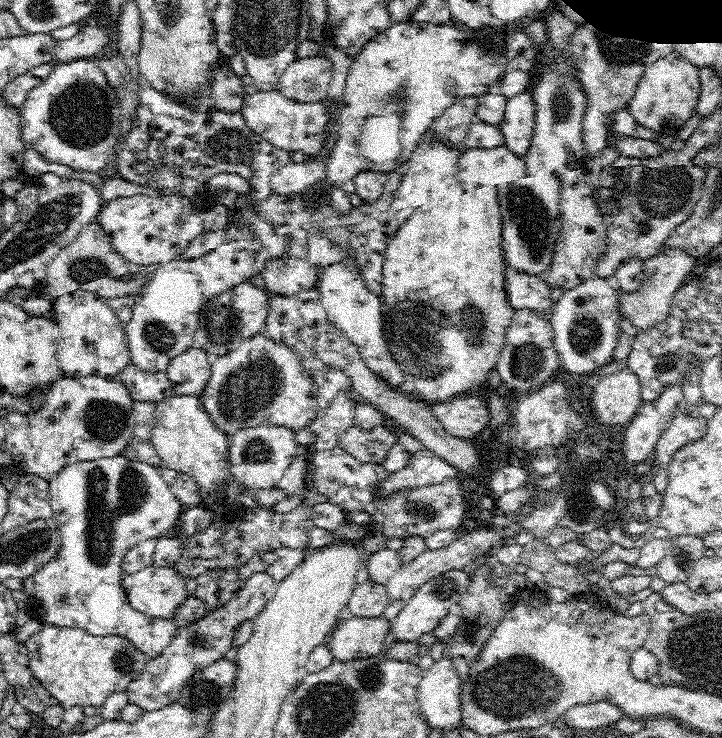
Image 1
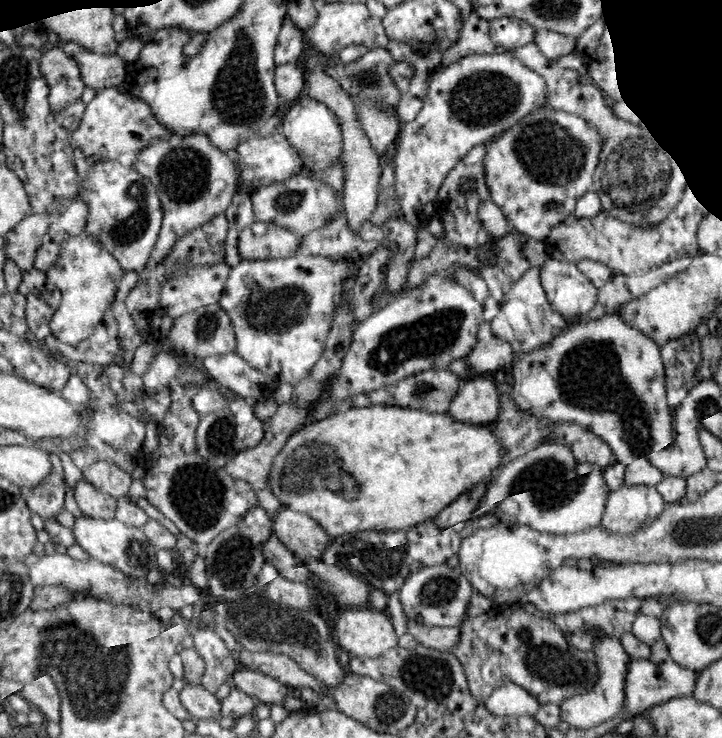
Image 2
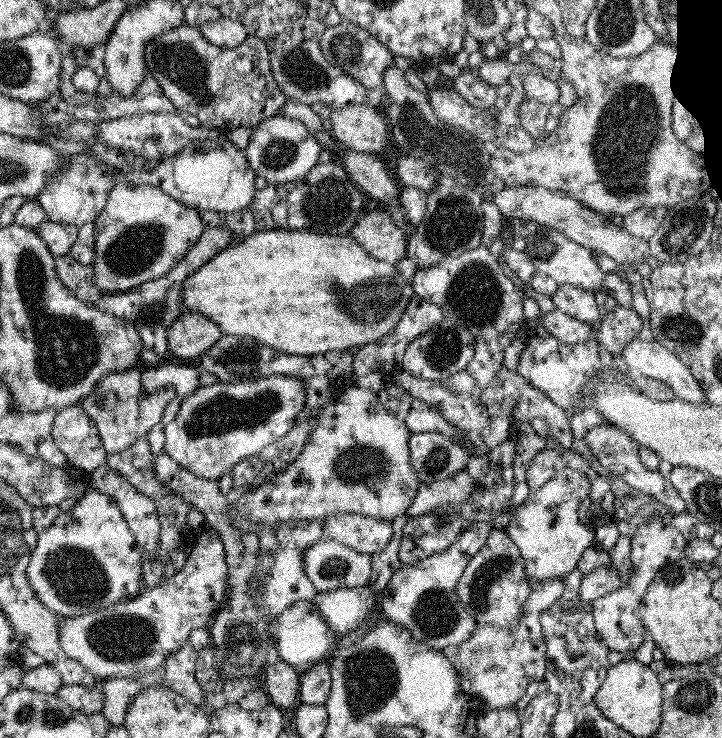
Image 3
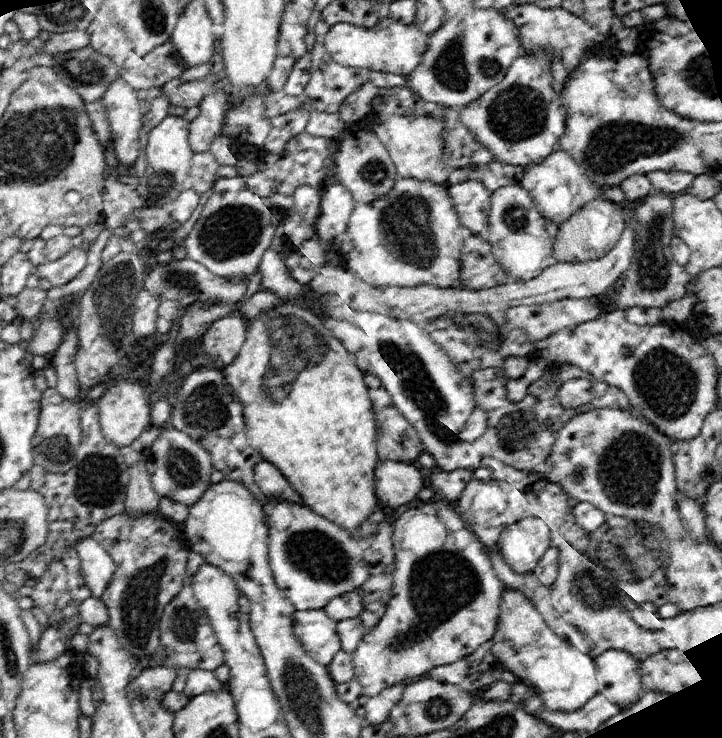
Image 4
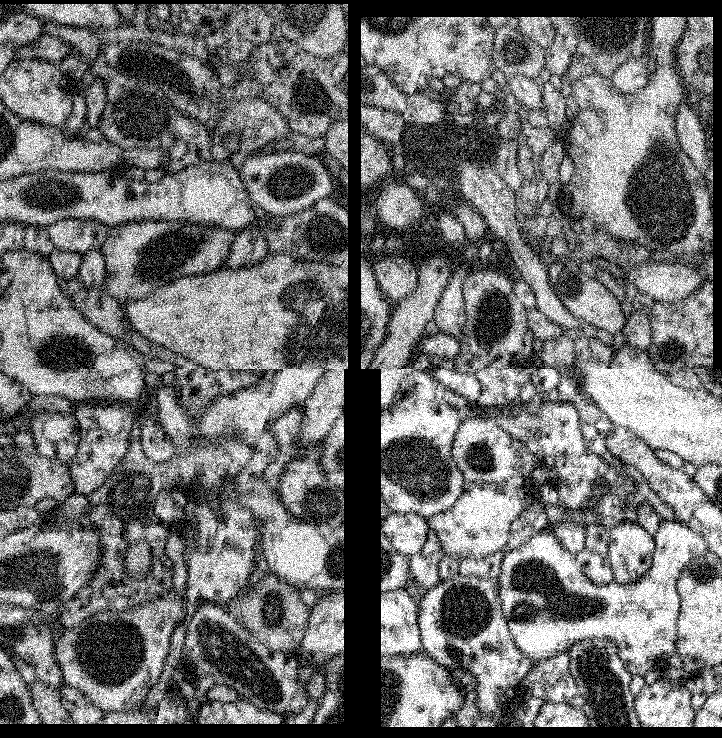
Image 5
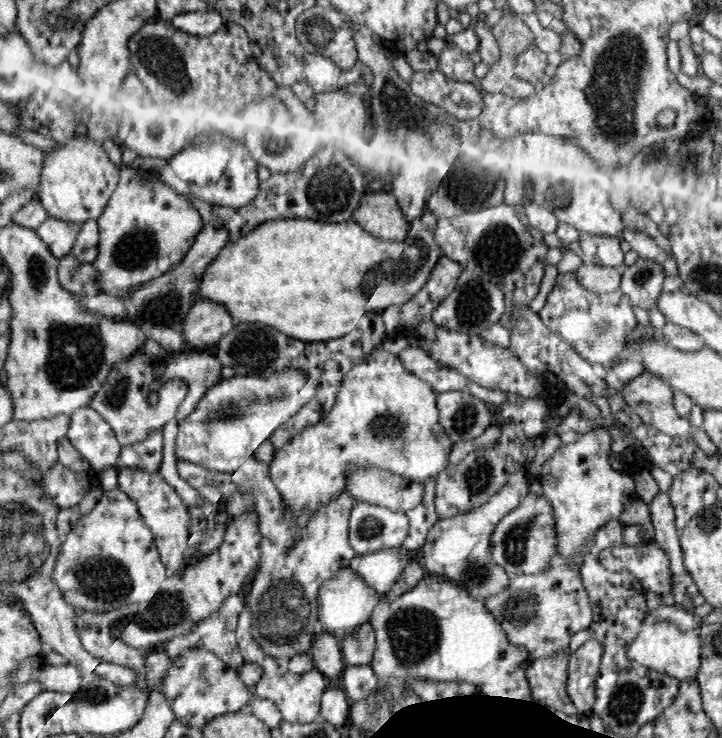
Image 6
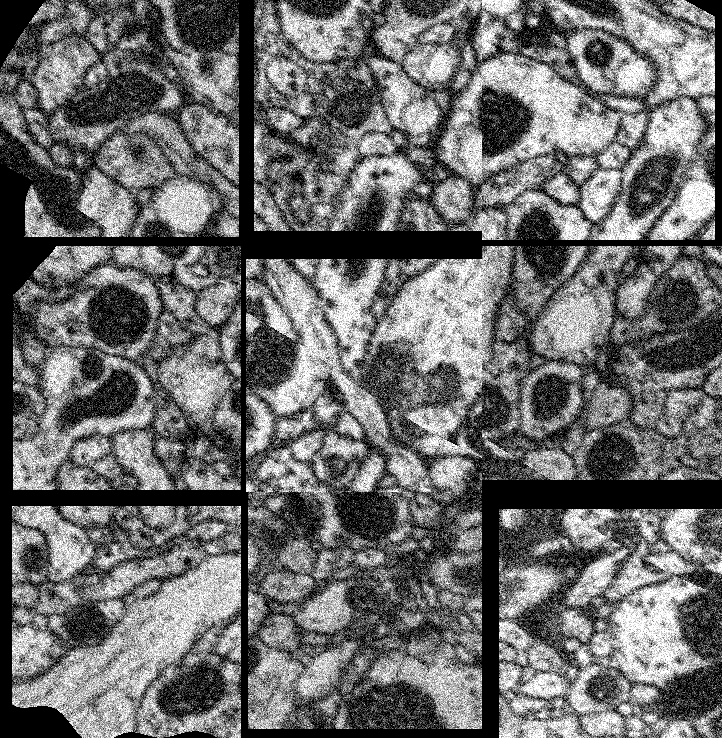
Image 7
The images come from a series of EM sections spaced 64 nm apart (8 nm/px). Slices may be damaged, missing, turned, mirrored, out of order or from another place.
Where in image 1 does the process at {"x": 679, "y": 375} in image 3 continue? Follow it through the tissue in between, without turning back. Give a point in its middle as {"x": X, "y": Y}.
{"x": 359, "y": 638}

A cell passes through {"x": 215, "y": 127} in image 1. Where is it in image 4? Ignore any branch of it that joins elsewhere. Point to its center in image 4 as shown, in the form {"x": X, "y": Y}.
{"x": 516, "y": 434}

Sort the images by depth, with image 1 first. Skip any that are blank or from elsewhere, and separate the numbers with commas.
1, 5, 7, 4, 2, 3, 6

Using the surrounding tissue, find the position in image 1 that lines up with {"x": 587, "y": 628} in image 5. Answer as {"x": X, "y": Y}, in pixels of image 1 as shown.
{"x": 77, "y": 540}

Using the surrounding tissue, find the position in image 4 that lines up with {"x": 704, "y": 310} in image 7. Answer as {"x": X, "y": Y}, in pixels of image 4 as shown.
{"x": 164, "y": 643}

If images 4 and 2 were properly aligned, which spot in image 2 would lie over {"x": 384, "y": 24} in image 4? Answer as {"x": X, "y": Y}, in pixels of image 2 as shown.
{"x": 64, "y": 281}

